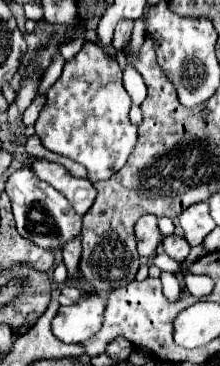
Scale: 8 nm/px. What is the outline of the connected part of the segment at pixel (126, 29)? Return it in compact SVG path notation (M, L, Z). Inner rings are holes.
M122 19L118 25L116 25L116 31L114 31L114 49L122 49L126 41L130 41L132 37L132 27L134 27L134 21L132 19Z

